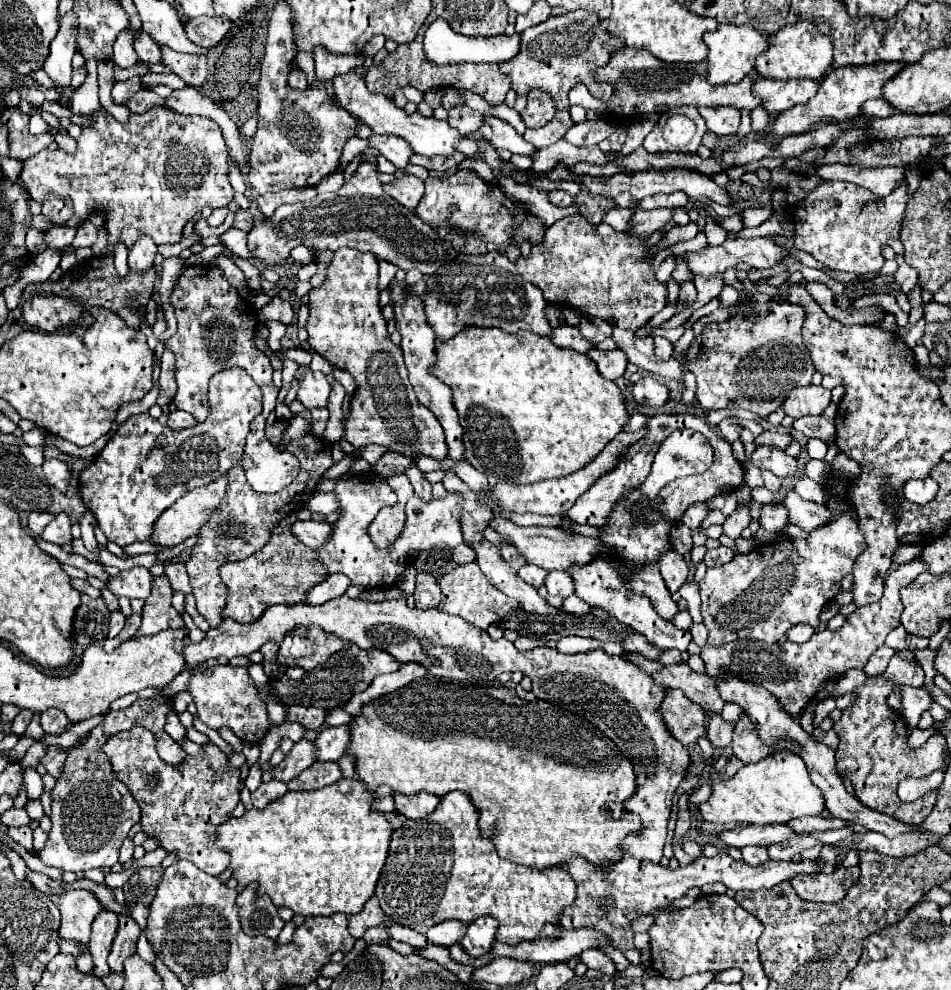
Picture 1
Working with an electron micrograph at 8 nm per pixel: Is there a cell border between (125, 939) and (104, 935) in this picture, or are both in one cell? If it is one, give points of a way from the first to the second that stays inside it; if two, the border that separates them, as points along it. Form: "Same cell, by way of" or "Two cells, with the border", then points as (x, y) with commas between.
Two cells, with the border (111, 972), (107, 958), (118, 930), (119, 921), (117, 915)

